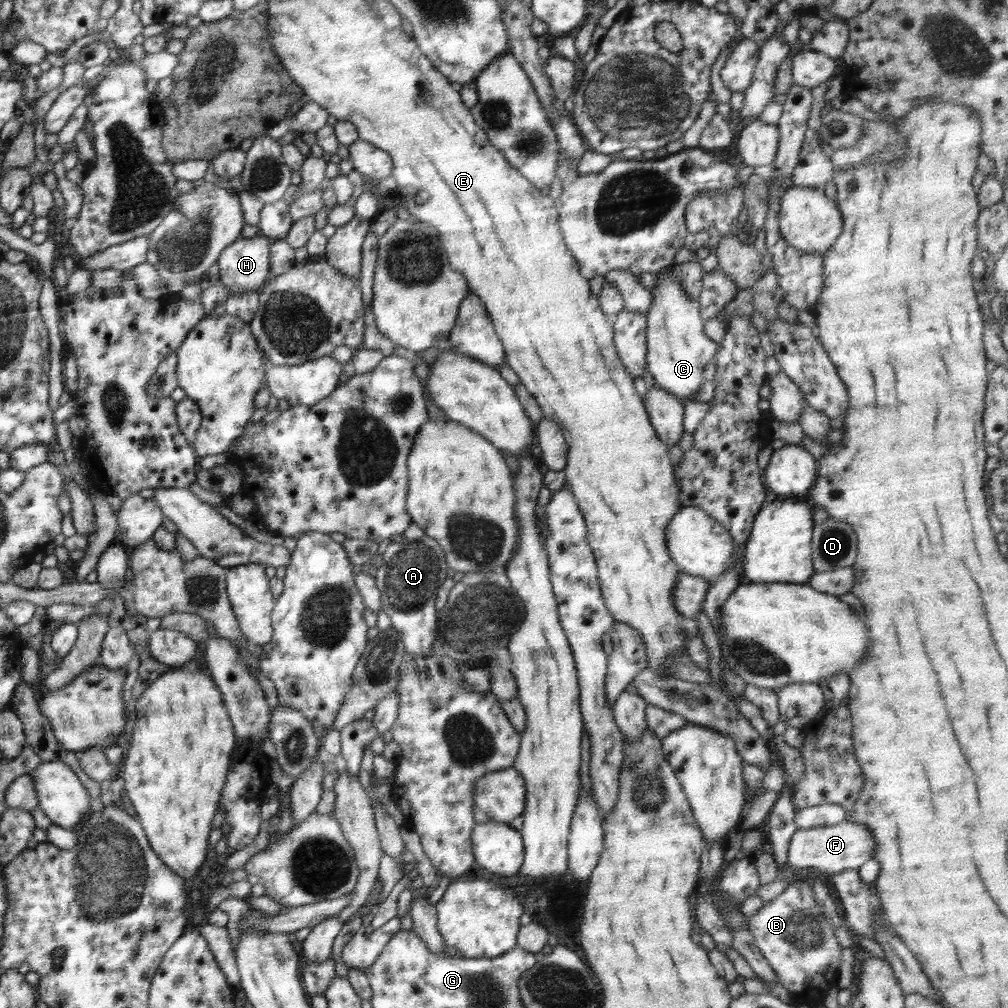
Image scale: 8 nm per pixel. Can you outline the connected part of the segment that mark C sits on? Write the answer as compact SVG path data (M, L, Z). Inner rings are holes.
M675 265L668 266L668 268L664 268L655 274L652 295L654 295L652 306L646 314L646 362L648 372L652 374L656 387L673 394L676 399L684 403L692 401L704 384L704 367L713 362L714 354L718 352L720 343L714 342L704 333L703 328L707 322L700 316L700 302L686 296L686 292L680 286L680 278Z

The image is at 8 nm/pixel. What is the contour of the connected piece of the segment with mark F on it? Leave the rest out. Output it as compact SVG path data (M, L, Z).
M844 820L810 830L798 829L788 842L787 863L796 869L816 869L827 876L836 875L851 869L860 869L874 854L876 841L874 833L866 824L858 824L852 820Z

